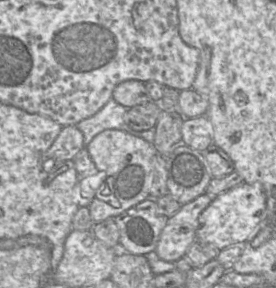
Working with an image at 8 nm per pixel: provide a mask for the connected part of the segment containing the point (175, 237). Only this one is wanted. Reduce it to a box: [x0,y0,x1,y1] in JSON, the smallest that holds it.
[154,193,213,263]

